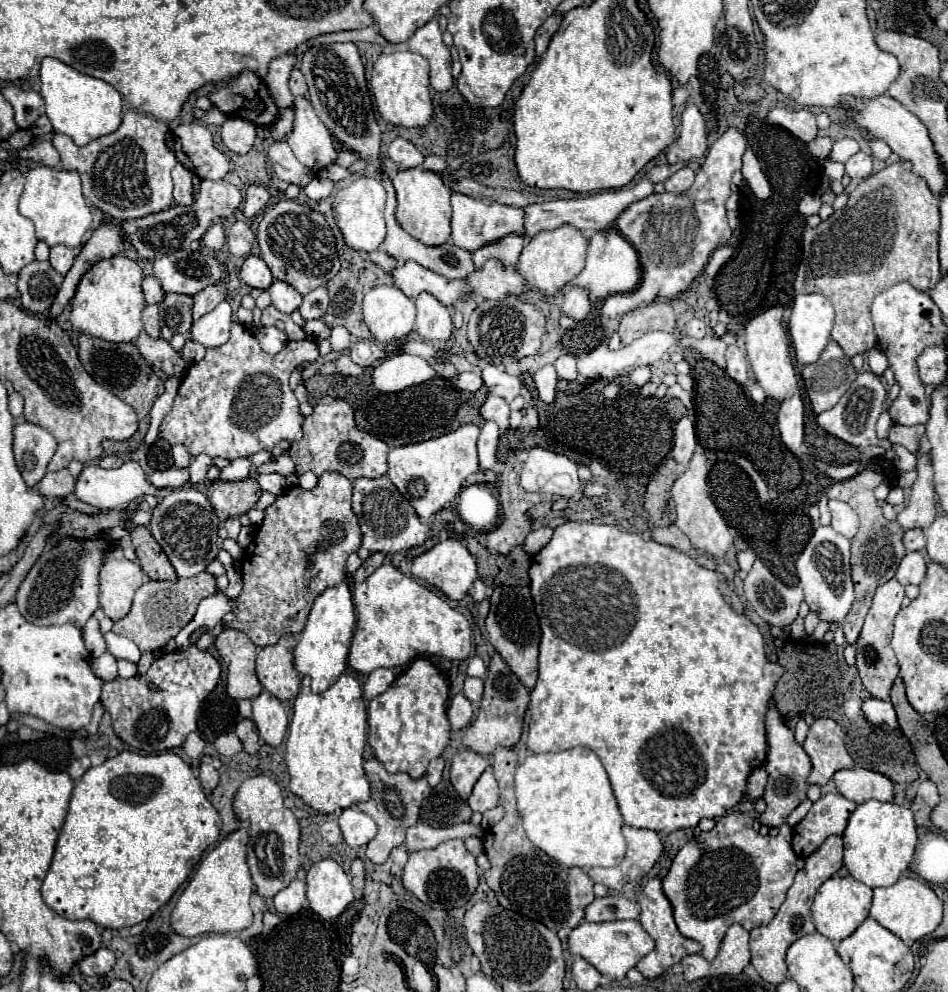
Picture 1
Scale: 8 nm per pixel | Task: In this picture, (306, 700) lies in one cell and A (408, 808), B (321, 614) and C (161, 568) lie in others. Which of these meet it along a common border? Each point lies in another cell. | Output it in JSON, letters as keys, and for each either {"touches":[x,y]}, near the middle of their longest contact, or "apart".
{"A":{"touches":[368,781]},"B":{"touches":[325,689]},"C":"apart"}

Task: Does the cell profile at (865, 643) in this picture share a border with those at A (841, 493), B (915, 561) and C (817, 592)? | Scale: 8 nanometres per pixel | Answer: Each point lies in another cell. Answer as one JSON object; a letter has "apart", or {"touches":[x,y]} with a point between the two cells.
{"A":{"touches":[870,606]},"B":{"touches":[899,581]},"C":"apart"}

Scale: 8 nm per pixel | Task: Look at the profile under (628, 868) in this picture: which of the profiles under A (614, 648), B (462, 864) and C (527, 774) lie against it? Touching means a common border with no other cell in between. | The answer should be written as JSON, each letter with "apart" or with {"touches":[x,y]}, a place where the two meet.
{"A":{"touches":[644,828]},"B":"apart","C":{"touches":[617,863]}}

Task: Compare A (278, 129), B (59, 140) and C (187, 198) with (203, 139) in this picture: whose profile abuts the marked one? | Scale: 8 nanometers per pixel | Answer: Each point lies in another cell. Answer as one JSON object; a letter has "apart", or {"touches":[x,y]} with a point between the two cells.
{"A":"apart","B":{"touches":[174,155]},"C":{"touches":[187,167]}}

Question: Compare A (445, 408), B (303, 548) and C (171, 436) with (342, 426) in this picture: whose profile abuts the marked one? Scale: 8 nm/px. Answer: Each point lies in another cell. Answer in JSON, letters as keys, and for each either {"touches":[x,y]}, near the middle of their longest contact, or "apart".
{"A":{"touches":[354,417]},"B":{"touches":[337,472]},"C":{"touches":[302,431]}}

